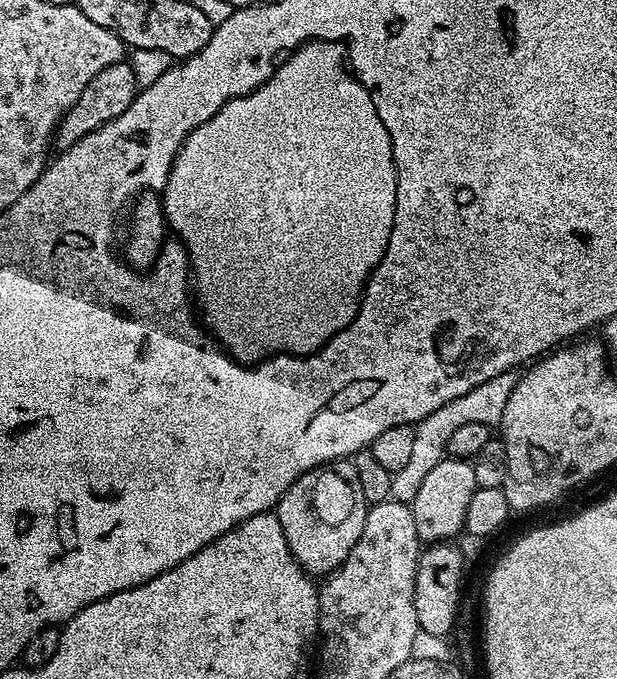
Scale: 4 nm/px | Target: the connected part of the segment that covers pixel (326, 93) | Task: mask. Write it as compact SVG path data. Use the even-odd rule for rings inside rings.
M310 40L307 44L301 44L291 55L277 63L275 72L266 82L259 84L250 94L226 102L222 110L214 114L214 118L194 129L184 139L184 145L174 158L162 189L162 205L171 235L188 251L190 284L198 308L200 303L203 327L233 360L245 366L255 366L261 360L281 354L311 356L326 341L337 336L360 309L364 287L382 254L386 254L388 249L396 213L396 167L390 134L386 126L382 126L382 118L378 118L378 110L370 94L352 75L346 63L345 45L335 40Z

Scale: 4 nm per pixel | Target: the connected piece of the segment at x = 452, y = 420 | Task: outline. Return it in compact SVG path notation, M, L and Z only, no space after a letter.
M515 371L498 374L498 378L490 378L490 382L482 382L482 386L474 386L462 398L454 398L454 402L446 402L434 414L430 414L425 420L415 425L414 447L411 451L410 462L407 462L392 477L391 499L397 500L399 504L411 505L414 494L418 494L418 486L438 466L438 462L445 459L448 439L452 429L458 426L466 426L466 422L482 422L489 426L496 426L500 423L500 413L506 410L506 402L515 388L518 376Z

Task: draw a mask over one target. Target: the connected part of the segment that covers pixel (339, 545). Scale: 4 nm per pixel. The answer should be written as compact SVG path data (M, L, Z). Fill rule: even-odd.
M321 466L312 469L310 475L302 476L293 482L290 490L282 494L282 498L275 506L275 514L278 522L282 522L282 534L286 534L286 542L294 554L294 558L300 563L301 568L313 578L324 578L336 571L342 562L354 550L358 538L362 534L362 526L366 522L366 514L369 505L362 498L359 488L355 483L348 482L344 492L348 495L348 513L337 520L323 520L318 513L312 512L312 479L336 480L340 472L336 466Z

